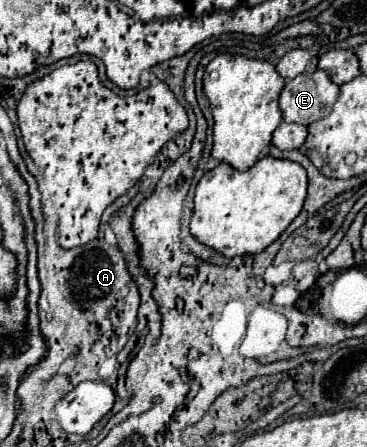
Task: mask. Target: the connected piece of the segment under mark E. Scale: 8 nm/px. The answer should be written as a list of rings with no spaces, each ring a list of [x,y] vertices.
[[[323,70],[303,72],[301,76],[287,80],[279,96],[283,120],[309,126],[311,122],[329,116],[337,92],[339,86],[333,84]]]

